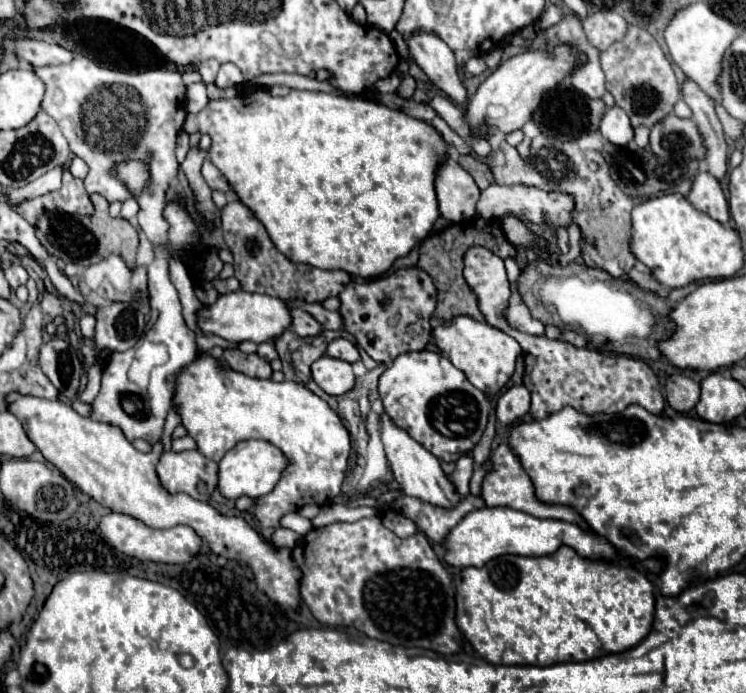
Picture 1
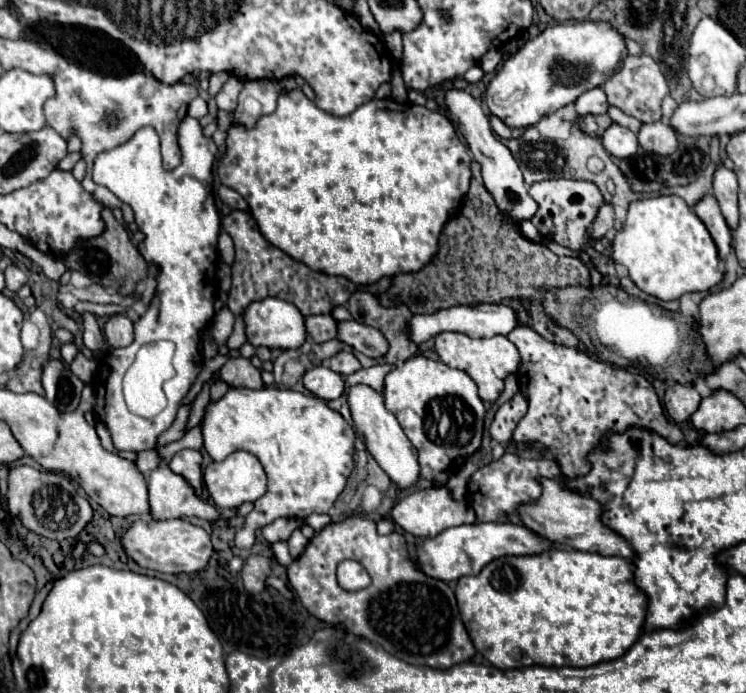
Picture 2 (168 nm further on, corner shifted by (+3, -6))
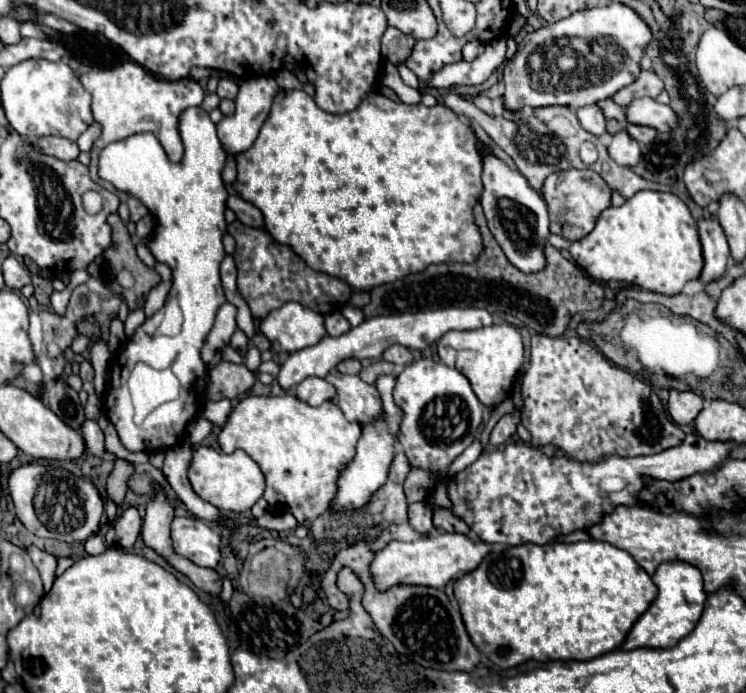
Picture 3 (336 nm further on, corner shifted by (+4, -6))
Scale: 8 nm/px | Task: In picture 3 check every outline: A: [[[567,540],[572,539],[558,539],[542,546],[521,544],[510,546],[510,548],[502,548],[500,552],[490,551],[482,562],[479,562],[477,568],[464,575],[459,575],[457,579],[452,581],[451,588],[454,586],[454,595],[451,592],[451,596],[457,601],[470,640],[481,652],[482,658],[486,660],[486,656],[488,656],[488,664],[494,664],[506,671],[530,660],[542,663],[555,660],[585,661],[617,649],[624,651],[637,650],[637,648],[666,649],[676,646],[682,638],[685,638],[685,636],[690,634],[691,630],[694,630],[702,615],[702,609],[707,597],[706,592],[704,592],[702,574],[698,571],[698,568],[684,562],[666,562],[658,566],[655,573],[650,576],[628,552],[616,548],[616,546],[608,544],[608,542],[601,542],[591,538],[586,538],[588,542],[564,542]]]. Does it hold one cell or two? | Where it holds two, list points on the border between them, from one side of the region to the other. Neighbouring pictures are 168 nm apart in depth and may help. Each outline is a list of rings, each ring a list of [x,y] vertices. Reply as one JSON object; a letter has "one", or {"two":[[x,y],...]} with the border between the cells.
{"A":{"two":[[651,576],[657,588],[656,595],[648,607],[631,625],[619,648]]}}

